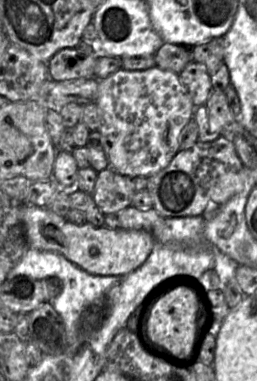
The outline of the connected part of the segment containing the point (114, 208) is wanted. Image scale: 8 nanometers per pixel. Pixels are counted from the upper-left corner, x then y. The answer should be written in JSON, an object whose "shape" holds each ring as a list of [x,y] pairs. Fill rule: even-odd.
{"shape":[[[107,167],[97,173],[92,197],[95,205],[107,215],[132,206],[135,192],[132,178]]]}

